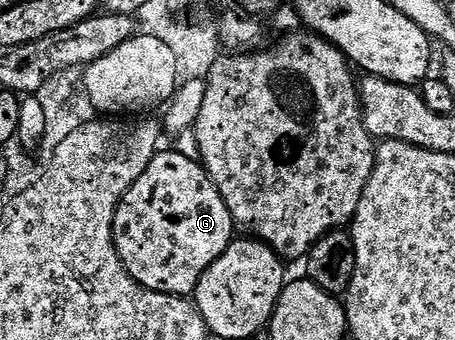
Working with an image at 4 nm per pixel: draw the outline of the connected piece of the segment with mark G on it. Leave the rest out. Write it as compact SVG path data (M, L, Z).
M157 150L146 173L134 181L133 187L116 206L113 243L122 265L136 283L158 293L188 297L195 292L198 281L202 281L202 273L226 253L234 238L234 224L230 209L226 201L222 201L222 193L218 193L204 164L180 151L164 150Z

